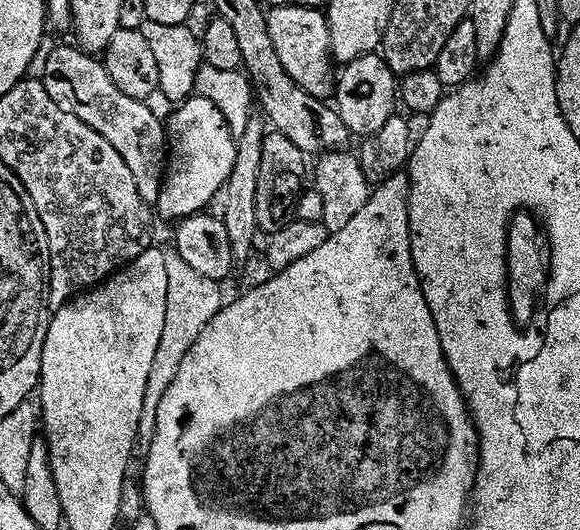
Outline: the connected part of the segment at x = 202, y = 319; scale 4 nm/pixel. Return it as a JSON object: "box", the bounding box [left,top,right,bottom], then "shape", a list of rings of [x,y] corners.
{"box":[138,252,223,451],"shape":[[[176,252],[167,253],[168,260],[168,316],[164,320],[164,336],[160,336],[160,348],[156,348],[156,360],[152,360],[152,372],[148,376],[148,392],[144,392],[144,416],[140,416],[138,429],[139,451],[152,448],[152,440],[156,436],[156,414],[160,402],[164,400],[164,392],[168,392],[168,384],[176,380],[176,372],[180,372],[180,364],[184,364],[184,356],[192,352],[192,344],[200,340],[200,332],[208,328],[210,321],[222,311],[223,287],[217,282],[200,276],[200,272],[188,268],[188,260],[184,260]]]}

